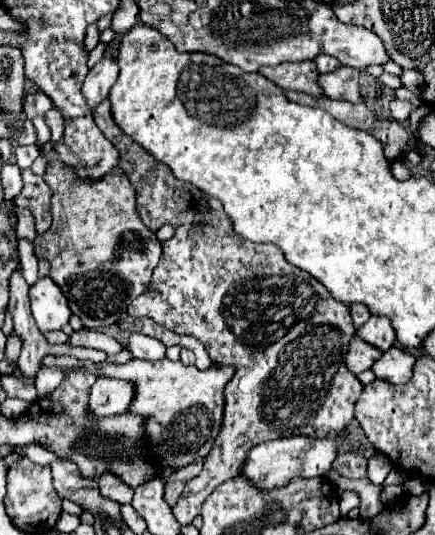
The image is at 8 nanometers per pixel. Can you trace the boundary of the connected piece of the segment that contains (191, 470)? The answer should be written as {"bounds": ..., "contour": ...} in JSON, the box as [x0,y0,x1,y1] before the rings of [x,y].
{"bounds":[165,463,203,507],"contour":[[[189,463],[177,471],[171,471],[165,479],[165,501],[169,503],[169,507],[173,507],[177,503],[177,499],[183,493],[183,487],[187,485],[187,481],[191,481],[193,477],[199,475],[203,463]]]}

